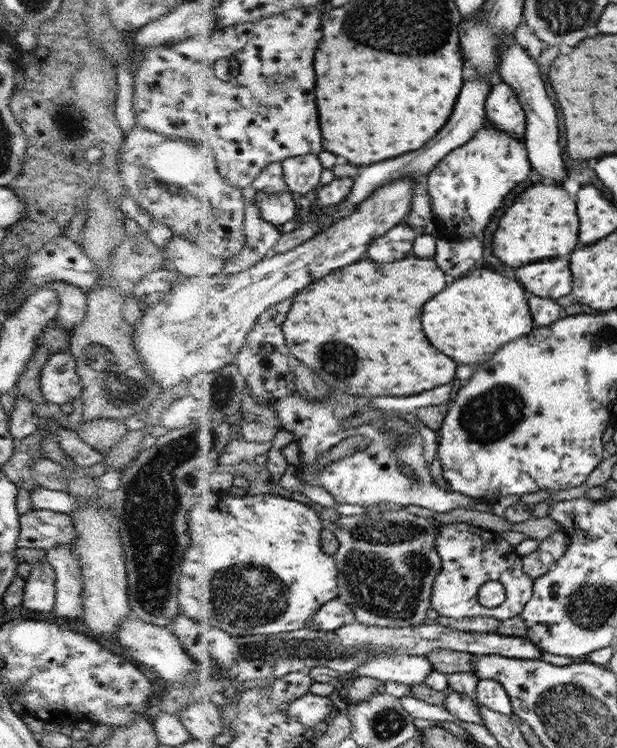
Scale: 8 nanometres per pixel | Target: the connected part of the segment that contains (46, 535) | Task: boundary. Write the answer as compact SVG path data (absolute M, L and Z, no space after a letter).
M31 509L19 518L19 548L42 548L45 552L60 544L76 546L76 527L68 513Z

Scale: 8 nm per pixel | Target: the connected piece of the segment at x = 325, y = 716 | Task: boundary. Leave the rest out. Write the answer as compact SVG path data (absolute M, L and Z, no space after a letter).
M308 693L289 702L287 712L283 715L293 720L303 722L306 726L316 728L318 724L327 722L334 714L334 698Z

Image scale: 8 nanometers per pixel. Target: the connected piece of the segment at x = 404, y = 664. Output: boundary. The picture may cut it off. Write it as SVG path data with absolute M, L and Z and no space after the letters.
M381 654L366 661L355 676L372 677L382 682L399 682L400 684L425 684L428 676L437 669L424 656L411 654Z

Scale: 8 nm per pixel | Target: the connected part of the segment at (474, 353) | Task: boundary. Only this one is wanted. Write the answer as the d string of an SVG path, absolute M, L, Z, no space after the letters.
M474 268L428 304L424 312L424 328L428 336L432 336L432 342L442 352L448 352L452 360L475 367L490 360L500 346L528 335L534 328L530 313L524 288L518 282L490 270Z

